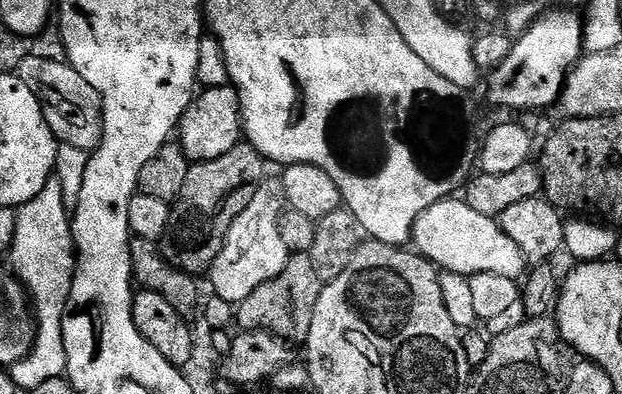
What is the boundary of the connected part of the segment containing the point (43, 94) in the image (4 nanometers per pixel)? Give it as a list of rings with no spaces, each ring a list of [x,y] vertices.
[[[29,55],[20,61],[16,74],[28,89],[32,89],[32,93],[36,93],[44,117],[59,144],[87,153],[97,149],[102,140],[102,105],[92,85],[88,85],[69,62],[48,61],[44,57]]]

